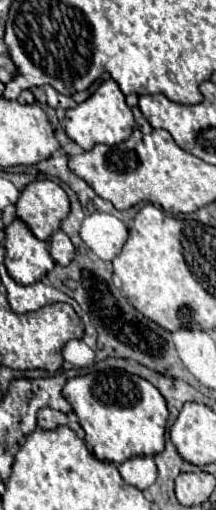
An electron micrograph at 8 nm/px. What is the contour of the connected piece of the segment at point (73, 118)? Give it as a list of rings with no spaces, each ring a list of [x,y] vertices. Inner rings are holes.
[[[110,78],[100,84],[100,88],[76,108],[66,110],[64,128],[70,140],[80,144],[84,150],[92,150],[96,144],[120,144],[126,142],[134,130],[134,116],[132,110],[124,102],[124,94],[120,92],[118,84]]]

